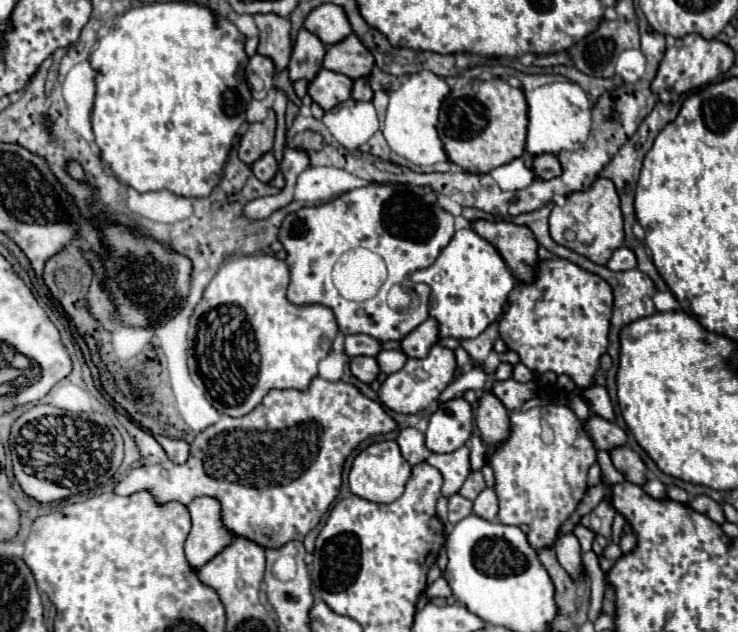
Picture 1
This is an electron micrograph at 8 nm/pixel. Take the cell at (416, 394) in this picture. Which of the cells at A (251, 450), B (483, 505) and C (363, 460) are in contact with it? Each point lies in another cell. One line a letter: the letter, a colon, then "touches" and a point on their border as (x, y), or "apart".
A: touches (383, 406)
B: apart
C: apart

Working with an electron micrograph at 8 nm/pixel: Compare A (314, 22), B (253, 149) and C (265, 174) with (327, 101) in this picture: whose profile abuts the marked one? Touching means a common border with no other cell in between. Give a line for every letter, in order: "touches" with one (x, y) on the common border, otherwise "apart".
A: apart
B: apart
C: apart

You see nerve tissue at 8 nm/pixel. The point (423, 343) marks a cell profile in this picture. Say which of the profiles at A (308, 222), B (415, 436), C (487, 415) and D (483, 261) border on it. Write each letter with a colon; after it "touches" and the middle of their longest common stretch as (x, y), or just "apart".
A: touches (413, 329)
B: apart
C: apart
D: touches (437, 325)

